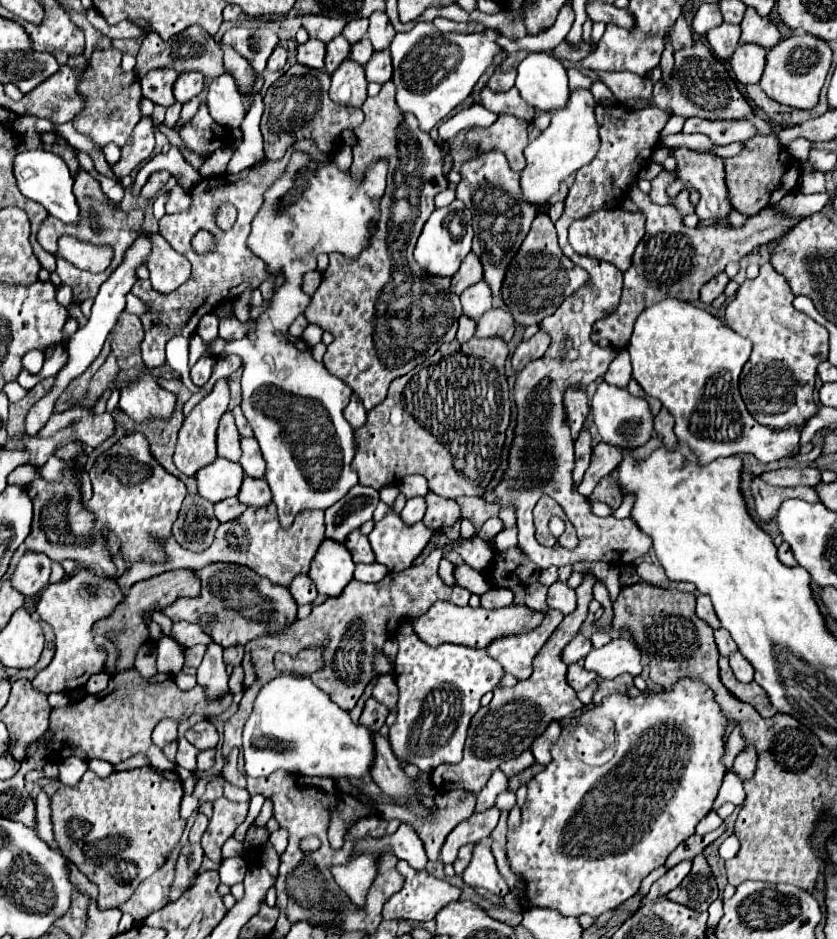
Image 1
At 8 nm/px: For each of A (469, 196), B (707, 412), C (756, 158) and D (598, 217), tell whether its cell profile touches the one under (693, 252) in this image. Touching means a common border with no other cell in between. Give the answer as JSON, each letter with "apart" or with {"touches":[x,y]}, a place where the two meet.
{"A":"apart","B":{"touches":[650,306]},"C":{"touches":[761,209]},"D":{"touches":[638,242]}}

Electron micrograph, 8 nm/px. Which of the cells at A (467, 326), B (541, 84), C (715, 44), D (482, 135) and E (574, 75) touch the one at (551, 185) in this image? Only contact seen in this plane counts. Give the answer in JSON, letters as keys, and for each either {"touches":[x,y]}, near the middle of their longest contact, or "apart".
{"A":"apart","B":{"touches":[564,104]},"C":"apart","D":{"touches":[524,156]},"E":{"touches":[580,87]}}

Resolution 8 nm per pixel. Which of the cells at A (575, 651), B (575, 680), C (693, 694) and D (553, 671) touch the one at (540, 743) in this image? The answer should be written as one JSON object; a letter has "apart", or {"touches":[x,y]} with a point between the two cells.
{"A":"apart","B":"apart","C":{"touches":[551,747]},"D":{"touches":[542,732]}}

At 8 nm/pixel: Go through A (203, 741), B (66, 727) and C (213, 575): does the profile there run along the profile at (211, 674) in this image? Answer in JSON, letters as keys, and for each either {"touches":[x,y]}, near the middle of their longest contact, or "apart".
{"A":"apart","B":{"touches":[212,700]},"C":{"touches":[217,644]}}

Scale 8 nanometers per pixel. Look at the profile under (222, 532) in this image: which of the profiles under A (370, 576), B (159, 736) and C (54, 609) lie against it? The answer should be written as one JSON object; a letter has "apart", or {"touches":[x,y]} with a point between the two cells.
{"A":"apart","B":"apart","C":{"touches":[119,588]}}

